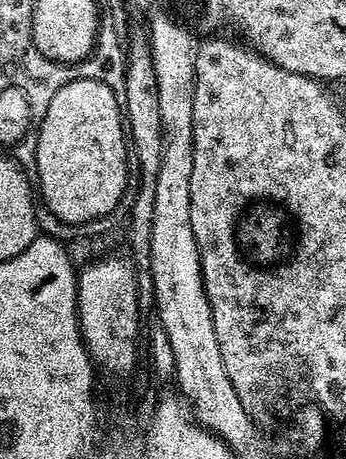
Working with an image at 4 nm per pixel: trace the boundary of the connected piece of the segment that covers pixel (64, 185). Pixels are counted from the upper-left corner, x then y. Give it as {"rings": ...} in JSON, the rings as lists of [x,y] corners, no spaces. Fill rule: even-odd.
{"rings":[[[96,79],[70,81],[54,94],[40,117],[36,136],[36,174],[46,210],[77,226],[113,213],[128,182],[130,150],[121,101]]]}

